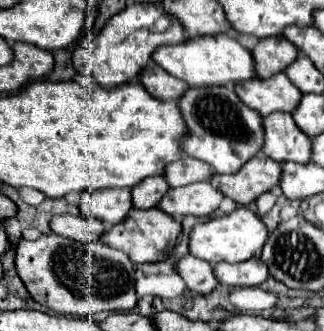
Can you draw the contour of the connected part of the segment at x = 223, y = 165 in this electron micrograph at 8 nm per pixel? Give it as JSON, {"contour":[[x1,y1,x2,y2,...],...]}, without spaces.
{"contour":[[189,88,179,100,179,108,191,130,191,136,183,142,185,154,211,164,215,172,233,174,247,160,263,154,263,116,245,106,233,88]]}

